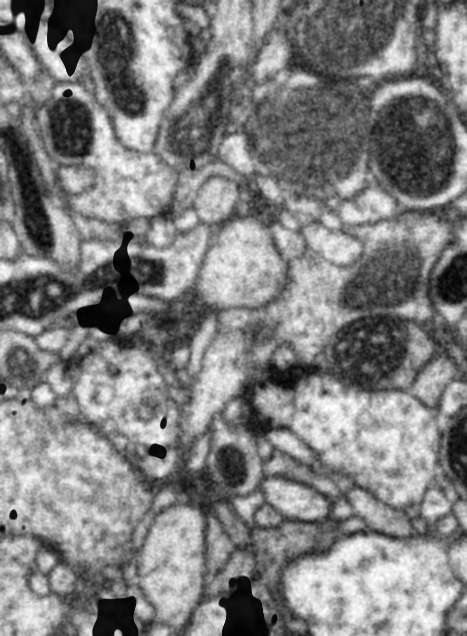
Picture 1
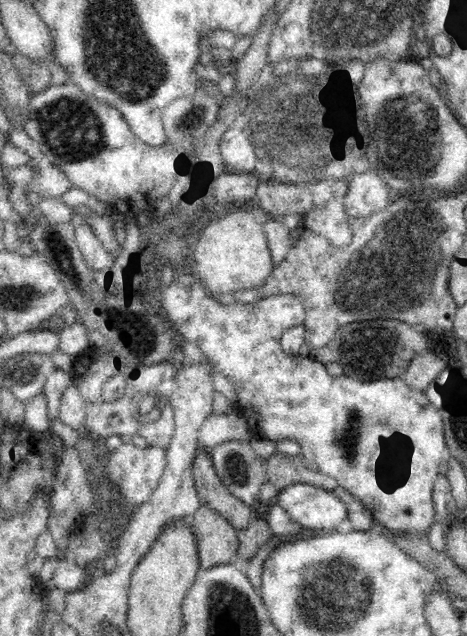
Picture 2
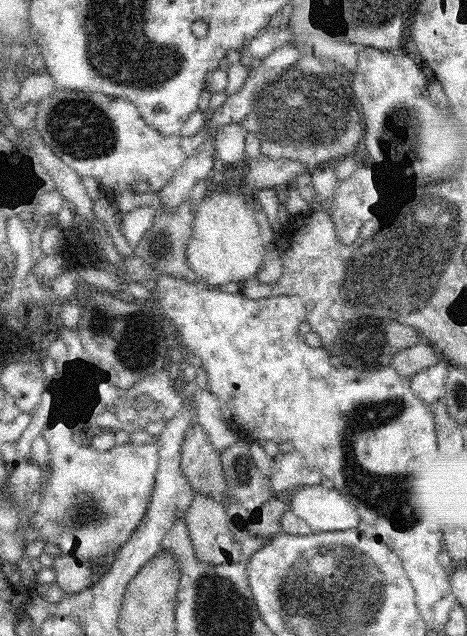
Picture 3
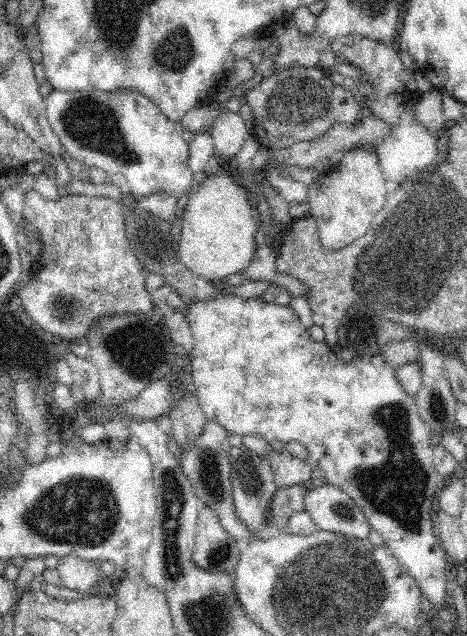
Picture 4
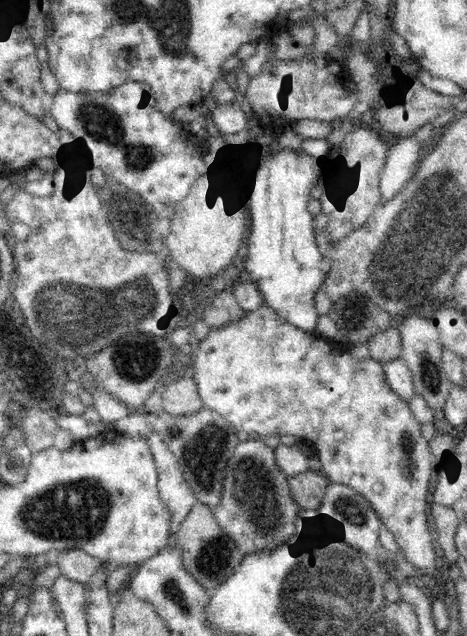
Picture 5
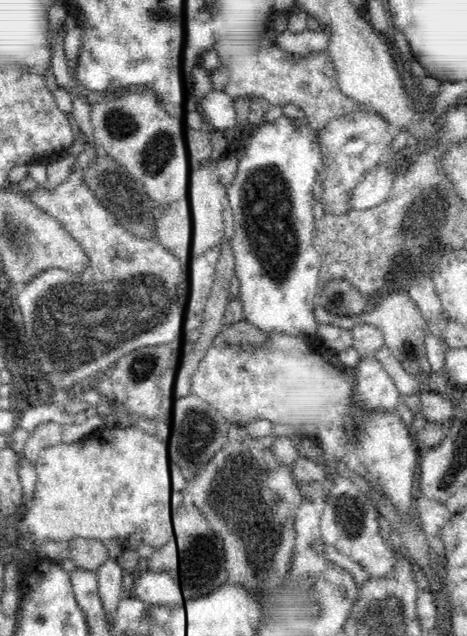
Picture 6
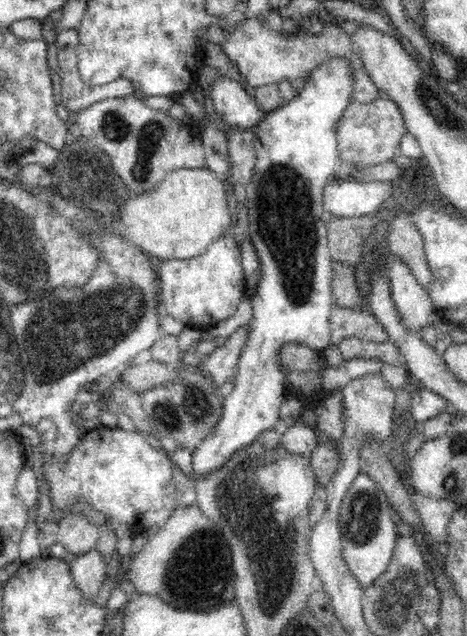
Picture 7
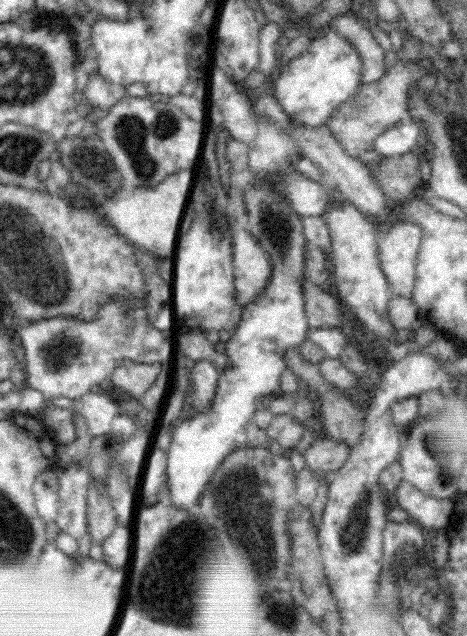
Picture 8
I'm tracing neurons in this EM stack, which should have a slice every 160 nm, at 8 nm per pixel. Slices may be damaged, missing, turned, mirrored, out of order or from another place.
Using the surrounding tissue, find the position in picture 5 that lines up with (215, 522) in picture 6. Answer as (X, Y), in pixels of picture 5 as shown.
(223, 522)

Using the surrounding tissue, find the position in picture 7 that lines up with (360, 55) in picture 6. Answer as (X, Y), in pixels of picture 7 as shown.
(368, 55)

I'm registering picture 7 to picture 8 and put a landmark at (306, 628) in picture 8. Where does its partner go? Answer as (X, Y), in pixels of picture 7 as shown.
(314, 630)

